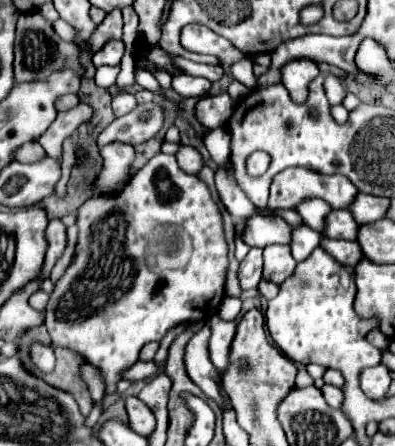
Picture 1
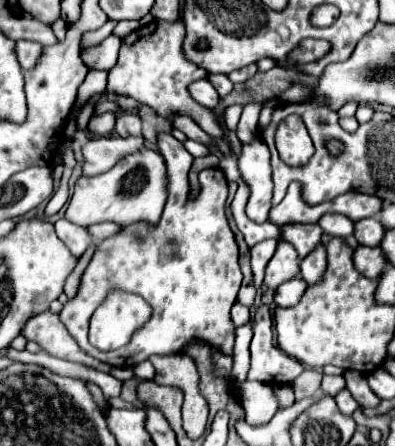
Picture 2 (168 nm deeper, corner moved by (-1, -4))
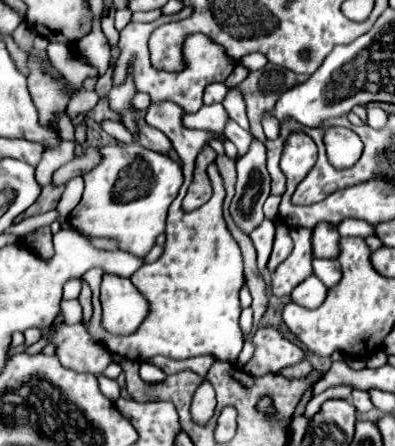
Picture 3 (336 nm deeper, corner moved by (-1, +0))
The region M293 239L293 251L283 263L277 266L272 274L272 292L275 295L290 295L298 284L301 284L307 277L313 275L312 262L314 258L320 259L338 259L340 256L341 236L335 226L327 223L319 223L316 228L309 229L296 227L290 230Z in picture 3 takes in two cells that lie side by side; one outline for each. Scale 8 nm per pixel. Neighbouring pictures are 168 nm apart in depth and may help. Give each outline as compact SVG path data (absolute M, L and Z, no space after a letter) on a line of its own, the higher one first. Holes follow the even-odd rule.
M319 223L312 232L312 255L320 259L338 259L341 238L335 226Z
M296 227L290 232L294 243L293 251L272 274L272 292L278 296L290 295L294 287L313 275L313 229Z

